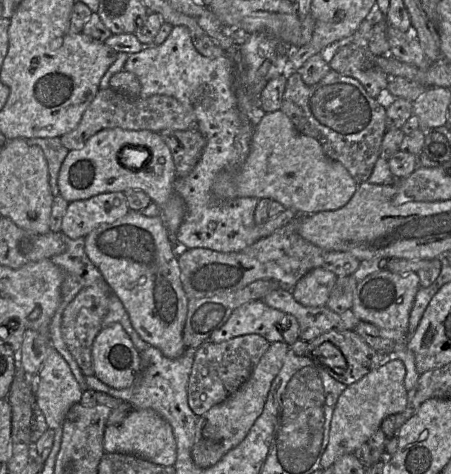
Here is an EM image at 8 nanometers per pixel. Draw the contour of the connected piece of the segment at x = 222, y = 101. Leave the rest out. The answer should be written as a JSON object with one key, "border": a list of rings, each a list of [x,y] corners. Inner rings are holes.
{"border":[[[173,26],[167,39],[160,45],[144,46],[137,53],[129,53],[124,70],[134,73],[140,83],[140,97],[146,98],[155,94],[168,95],[183,104],[192,104],[197,119],[196,130],[205,138],[206,145],[194,169],[185,177],[178,177],[174,183],[174,195],[168,202],[160,206],[163,221],[168,229],[170,241],[176,235],[176,250],[206,248],[221,253],[239,252],[259,240],[259,228],[254,215],[259,199],[255,197],[239,197],[224,200],[212,192],[212,185],[219,173],[226,170],[238,170],[245,162],[257,120],[266,114],[260,107],[260,94],[267,83],[284,73],[286,62],[292,52],[291,46],[266,33],[254,32],[247,35],[239,50],[226,52],[225,55],[210,58],[200,54],[195,48],[189,30],[185,26]]]}

